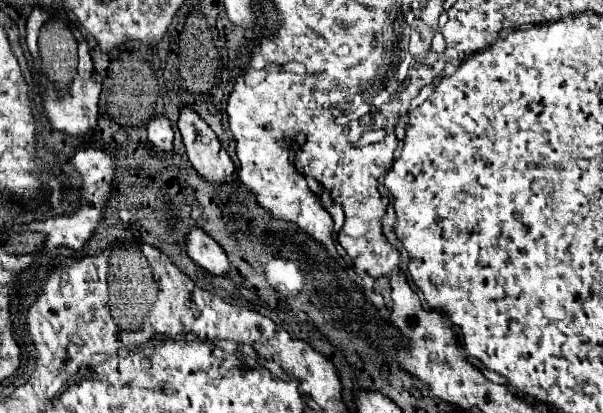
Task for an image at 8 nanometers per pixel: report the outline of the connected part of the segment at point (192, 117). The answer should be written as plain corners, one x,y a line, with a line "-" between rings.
182,106
178,130
182,134
188,160
208,182
222,184
232,178
234,164
228,152
222,148
212,128
192,110
192,106

